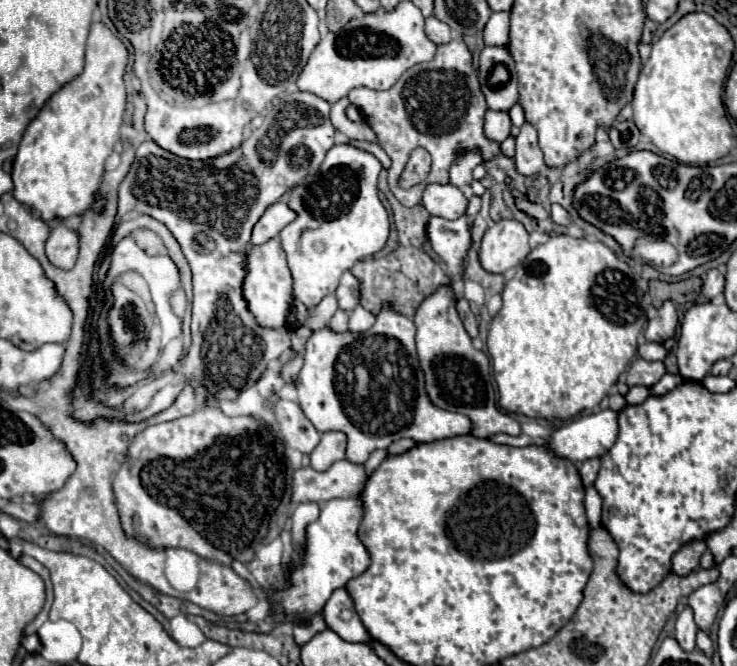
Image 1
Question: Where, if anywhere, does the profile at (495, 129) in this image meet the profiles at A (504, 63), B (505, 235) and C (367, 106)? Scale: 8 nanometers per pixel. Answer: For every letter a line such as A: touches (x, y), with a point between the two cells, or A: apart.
A: touches (497, 110)
B: apart
C: touches (484, 131)

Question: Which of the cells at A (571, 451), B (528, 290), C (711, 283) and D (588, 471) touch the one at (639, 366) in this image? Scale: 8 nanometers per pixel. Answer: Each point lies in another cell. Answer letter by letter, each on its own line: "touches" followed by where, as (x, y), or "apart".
A: apart
B: touches (627, 367)
C: apart
D: apart

